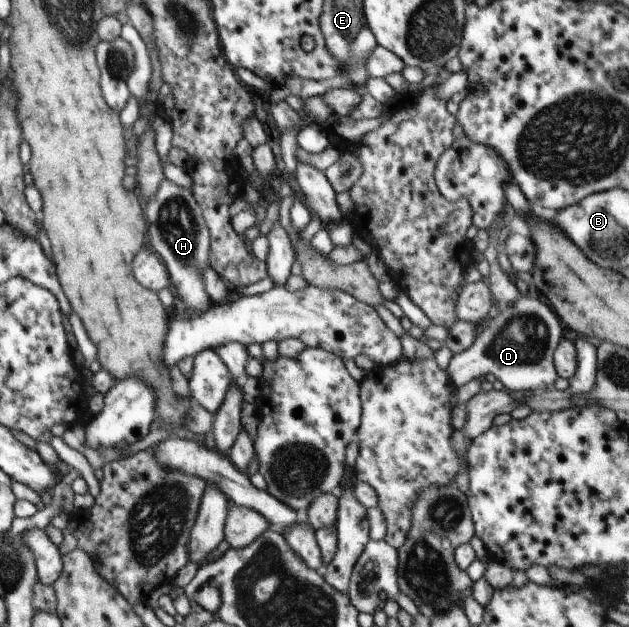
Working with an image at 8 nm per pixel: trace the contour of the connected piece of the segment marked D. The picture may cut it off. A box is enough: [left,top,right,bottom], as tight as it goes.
[446,294,565,393]

